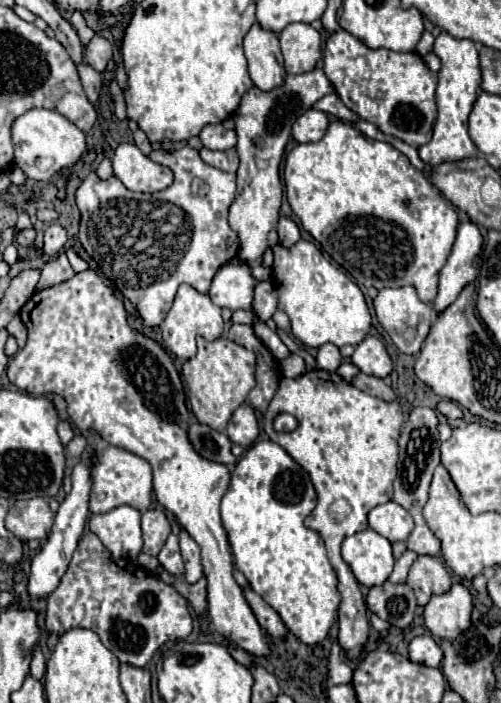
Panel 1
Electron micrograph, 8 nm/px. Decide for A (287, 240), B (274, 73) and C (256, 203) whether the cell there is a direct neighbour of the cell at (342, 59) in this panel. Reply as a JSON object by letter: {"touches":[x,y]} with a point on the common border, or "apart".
{"A":"apart","B":"apart","C":{"touches":[327,78]}}

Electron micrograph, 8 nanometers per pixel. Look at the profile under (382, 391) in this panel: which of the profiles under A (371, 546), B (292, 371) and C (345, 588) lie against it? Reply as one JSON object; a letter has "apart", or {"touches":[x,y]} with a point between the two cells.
{"A":"apart","B":"apart","C":{"touches":[372,394]}}

